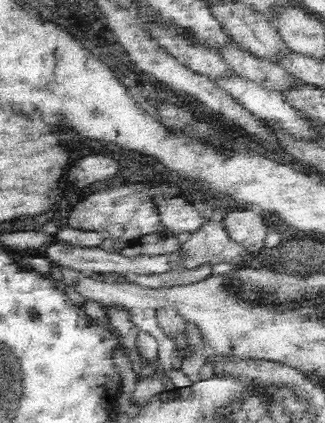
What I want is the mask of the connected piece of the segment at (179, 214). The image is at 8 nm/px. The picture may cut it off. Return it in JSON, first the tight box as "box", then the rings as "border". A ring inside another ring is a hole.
{"box":[154,197,205,233],"border":[[[184,197],[159,198],[154,207],[164,231],[168,233],[193,233],[200,230],[205,221],[200,217],[198,206],[193,206]]]}

